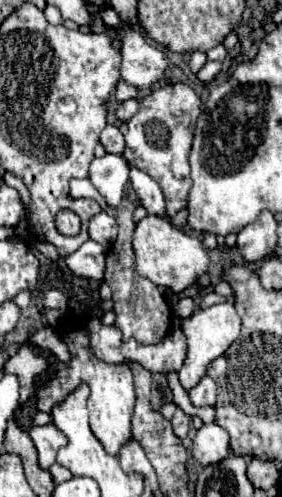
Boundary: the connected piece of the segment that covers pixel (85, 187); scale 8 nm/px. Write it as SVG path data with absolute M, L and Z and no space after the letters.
M89 178L85 180L69 180L69 196L71 198L93 198L99 202L99 206L109 212L117 224L119 224L119 236L113 242L109 254L107 254L107 268L105 268L105 282L109 284L113 296L113 312L115 312L115 326L121 330L123 334L123 342L127 342L129 338L137 340L139 344L159 344L165 340L165 336L171 330L171 320L173 320L173 310L167 304L167 300L161 296L159 288L137 274L135 270L135 254L133 254L133 246L131 246L131 238L133 238L133 230L135 230L135 222L133 222L133 210L135 204L129 198L123 198L119 208L111 208L105 204L103 196L97 192L97 188L91 184Z

